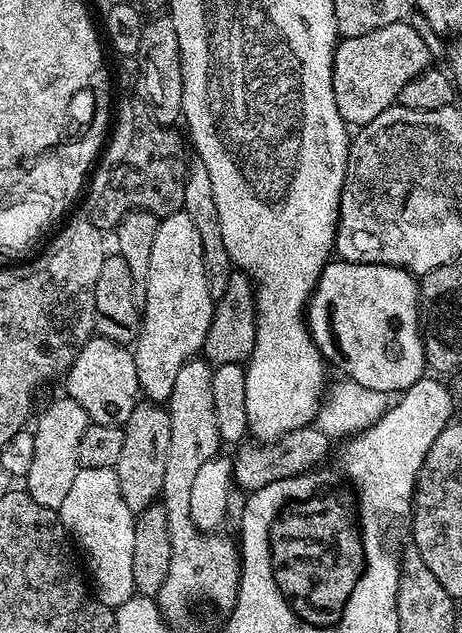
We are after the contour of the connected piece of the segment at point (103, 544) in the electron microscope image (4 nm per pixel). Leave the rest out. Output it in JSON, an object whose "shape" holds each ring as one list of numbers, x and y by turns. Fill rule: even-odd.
{"shape":[[80,468,73,478,69,495,57,511,61,522,67,527,68,537,74,541,82,555,83,552,87,555,85,568,93,584,93,579,96,584,93,595,112,610,129,602,129,598,136,595,133,582,133,530,136,513,131,512,129,506,125,506,125,498,121,498,121,486,117,482,114,468]]}

